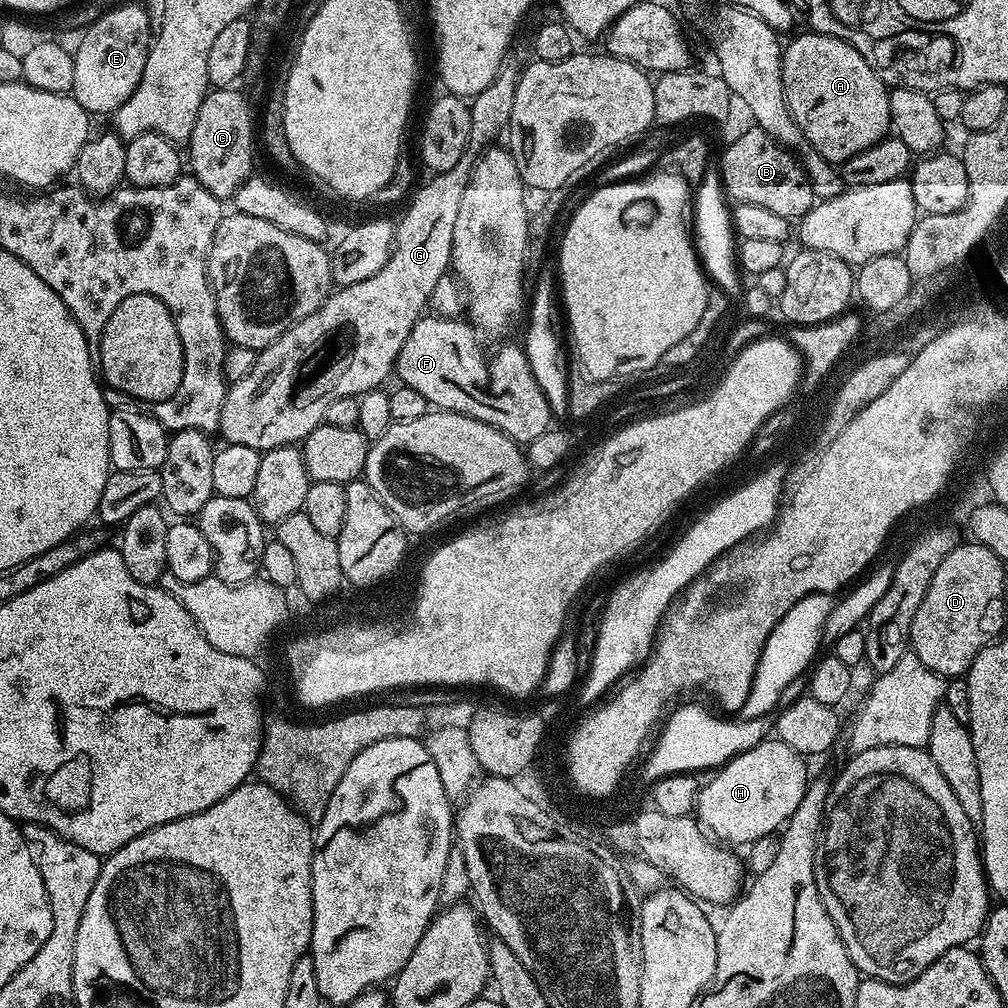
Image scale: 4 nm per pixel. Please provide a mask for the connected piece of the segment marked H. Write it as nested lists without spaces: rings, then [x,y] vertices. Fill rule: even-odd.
[[[765,738],[752,749],[737,753],[709,784],[701,787],[695,819],[705,833],[728,846],[747,846],[758,838],[773,835],[783,829],[806,794],[810,775],[804,764],[807,764],[805,757],[790,746],[775,738]]]

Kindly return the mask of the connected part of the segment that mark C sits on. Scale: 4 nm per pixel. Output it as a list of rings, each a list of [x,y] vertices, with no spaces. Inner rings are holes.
[[[235,87],[212,88],[198,106],[198,118],[194,118],[194,130],[186,141],[186,164],[214,198],[231,201],[232,195],[253,175],[252,168],[252,108]]]

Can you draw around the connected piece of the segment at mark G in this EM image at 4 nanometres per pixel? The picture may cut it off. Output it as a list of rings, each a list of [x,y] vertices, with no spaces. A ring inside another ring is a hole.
[[[509,58],[504,61],[504,65],[498,70],[498,74],[494,78],[494,82],[490,82],[490,86],[486,86],[486,90],[482,90],[478,95],[471,97],[470,100],[470,138],[468,139],[468,149],[462,154],[462,158],[450,170],[445,172],[437,172],[424,185],[417,187],[411,193],[410,199],[407,201],[408,209],[404,212],[404,217],[401,218],[400,224],[395,225],[394,239],[392,242],[392,257],[386,262],[386,266],[382,266],[382,270],[378,270],[378,274],[374,274],[372,278],[366,278],[366,282],[354,282],[345,288],[337,287],[335,291],[329,295],[327,302],[323,304],[314,314],[310,314],[306,318],[302,318],[302,322],[298,322],[292,328],[287,328],[286,331],[277,338],[274,343],[268,345],[267,348],[259,349],[256,361],[254,362],[254,370],[250,370],[250,374],[246,374],[246,378],[235,381],[227,389],[224,398],[224,404],[221,406],[221,420],[218,425],[219,435],[224,435],[223,438],[229,444],[237,444],[238,446],[250,446],[251,448],[259,448],[261,453],[270,451],[271,448],[281,448],[287,444],[293,446],[299,445],[305,440],[308,435],[319,424],[324,423],[324,415],[327,408],[338,398],[346,398],[347,396],[355,396],[357,398],[381,387],[380,384],[389,375],[393,375],[396,359],[402,350],[402,346],[406,342],[406,338],[410,338],[410,330],[415,326],[417,320],[425,315],[428,308],[428,299],[431,296],[431,291],[438,283],[438,278],[449,271],[452,262],[452,239],[454,238],[454,225],[458,218],[458,206],[462,206],[462,194],[468,185],[468,179],[472,177],[472,169],[476,167],[477,159],[481,152],[493,147],[497,143],[496,140],[505,135],[510,118],[514,114],[514,94],[518,90],[518,82],[520,81],[520,73],[522,64],[519,64],[515,58]]]

